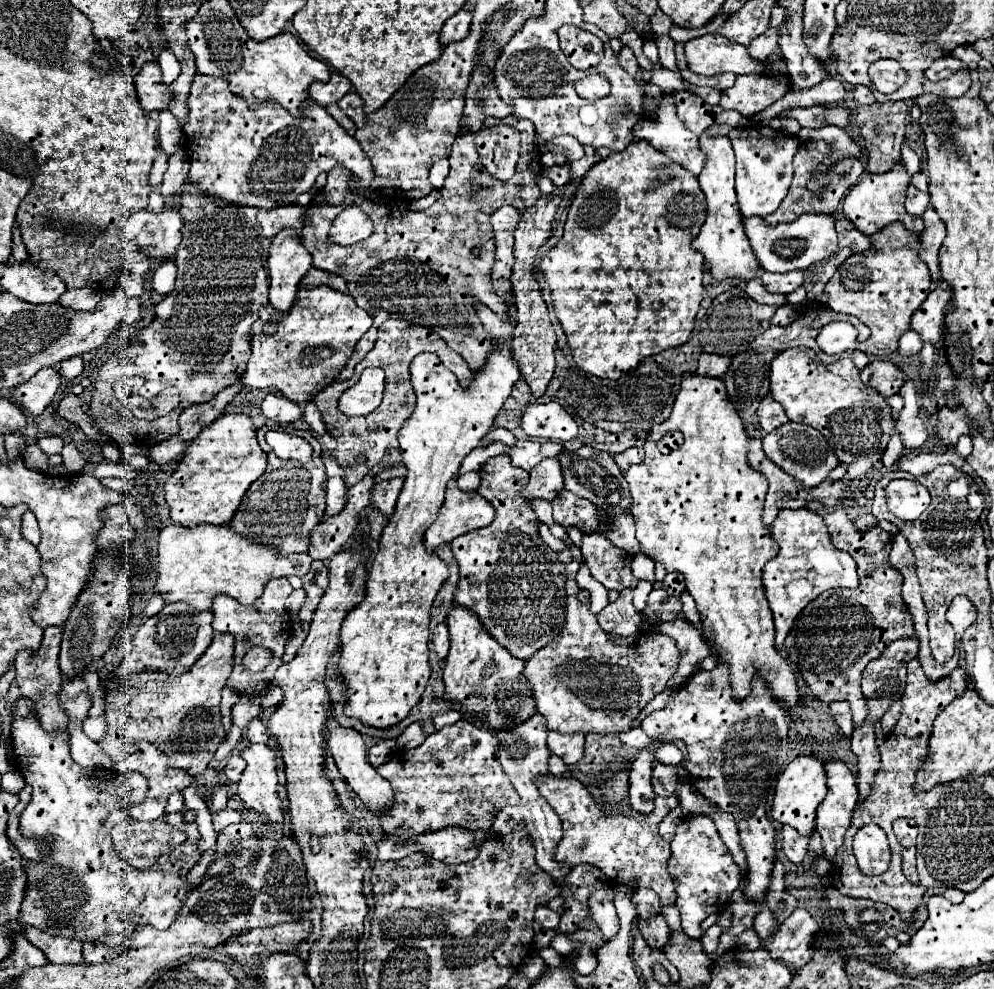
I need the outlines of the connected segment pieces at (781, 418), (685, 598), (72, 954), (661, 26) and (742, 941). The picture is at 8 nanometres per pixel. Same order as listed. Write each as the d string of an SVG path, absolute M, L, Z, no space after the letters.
M766 396L760 406L758 406L758 420L760 420L760 428L764 430L764 434L780 428L782 424L788 422L786 412L782 410L782 404L778 404L772 396Z
M688 592L682 594L682 604L684 604L684 610L682 610L684 618L686 618L690 624L698 624L698 622L700 622L700 614L698 614L698 610L696 610L694 598L692 598Z
M26 928L26 938L40 948L52 964L82 964L82 946L78 940L48 936L38 928Z
M656 10L654 12L654 18L650 18L650 24L652 24L652 30L654 30L654 34L668 34L668 30L670 30L670 26L672 26L672 22L670 22L670 18L666 18L666 14L662 14L662 10Z
M753 928L745 930L738 939L738 947L742 950L755 950L759 947L759 937Z

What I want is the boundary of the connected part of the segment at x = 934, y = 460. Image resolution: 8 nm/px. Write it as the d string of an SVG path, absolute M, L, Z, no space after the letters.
M948 450L948 452L944 453L910 452L910 454L902 456L898 464L898 469L914 476L920 476L924 472L934 470L940 464L952 464L958 470L962 470L964 462L966 460L956 450Z

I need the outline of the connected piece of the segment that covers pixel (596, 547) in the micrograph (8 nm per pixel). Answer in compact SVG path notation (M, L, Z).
M604 534L584 536L580 550L590 574L608 590L636 588L638 578L632 574L632 554L618 550Z

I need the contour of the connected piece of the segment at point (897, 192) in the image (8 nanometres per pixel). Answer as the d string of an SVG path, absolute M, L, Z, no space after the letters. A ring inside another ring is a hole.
M902 164L894 166L894 170L890 170L886 174L868 174L866 178L862 178L858 182L858 186L850 188L848 196L844 198L842 212L854 224L856 230L860 230L862 234L868 234L868 236L872 236L874 232L882 230L884 226L892 224L892 222L902 222L910 232L920 234L924 230L922 218L914 218L914 216L906 214L906 210L904 210L904 198L906 198L908 182L910 180L908 180L908 174L906 174Z

